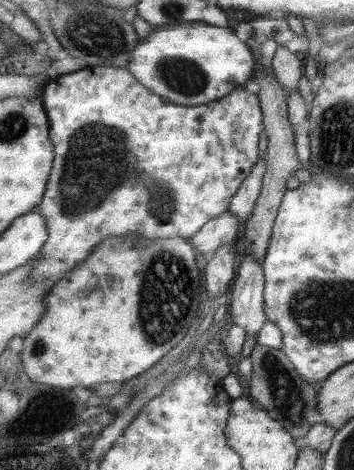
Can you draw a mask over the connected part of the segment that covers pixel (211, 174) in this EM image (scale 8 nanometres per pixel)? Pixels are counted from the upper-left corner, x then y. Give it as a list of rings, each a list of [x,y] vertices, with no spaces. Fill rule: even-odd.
[[[88,67],[75,73],[68,73],[61,77],[51,79],[43,92],[43,106],[46,108],[51,126],[51,139],[55,144],[54,166],[47,184],[47,191],[43,201],[38,205],[38,212],[47,222],[49,230],[49,239],[43,244],[42,250],[38,255],[38,262],[32,269],[30,279],[32,281],[42,281],[51,284],[61,280],[65,274],[68,274],[76,265],[82,264],[93,253],[94,247],[103,242],[103,239],[109,239],[121,233],[137,233],[143,237],[163,237],[163,239],[181,238],[190,240],[201,231],[210,219],[217,217],[227,211],[231,205],[234,195],[238,193],[242,183],[251,175],[253,168],[259,160],[259,135],[266,131],[264,123],[264,114],[262,109],[262,100],[259,94],[250,86],[237,87],[233,94],[206,104],[203,106],[183,106],[156,95],[149,88],[135,77],[135,74],[127,68],[116,67]]]

